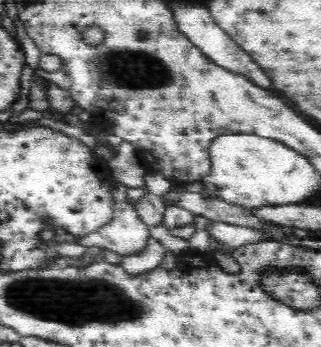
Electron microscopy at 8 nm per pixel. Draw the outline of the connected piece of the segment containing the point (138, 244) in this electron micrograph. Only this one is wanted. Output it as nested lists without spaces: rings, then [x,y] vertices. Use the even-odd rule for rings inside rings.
[[[114,182],[108,189],[109,210],[111,210],[111,213],[101,225],[98,225],[90,232],[80,234],[64,232],[58,229],[54,235],[54,241],[56,243],[74,241],[84,246],[98,248],[99,250],[113,250],[121,255],[138,252],[144,246],[145,240],[149,237],[149,232],[147,224],[138,216],[135,206],[130,202],[128,188],[129,186],[125,184]]]

